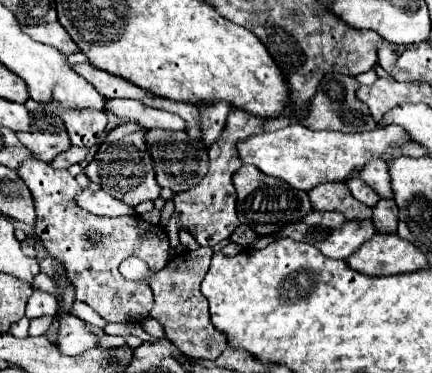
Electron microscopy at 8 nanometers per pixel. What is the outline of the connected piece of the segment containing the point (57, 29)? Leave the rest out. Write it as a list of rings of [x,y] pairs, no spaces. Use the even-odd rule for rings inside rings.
[[[48,22],[48,24],[40,24],[40,26],[28,26],[24,28],[26,34],[30,34],[34,40],[42,42],[42,44],[48,44],[48,46],[54,46],[58,50],[62,50],[62,54],[74,54],[74,52],[80,52],[80,48],[76,48],[74,40],[70,38],[70,34],[62,28],[60,22]]]

